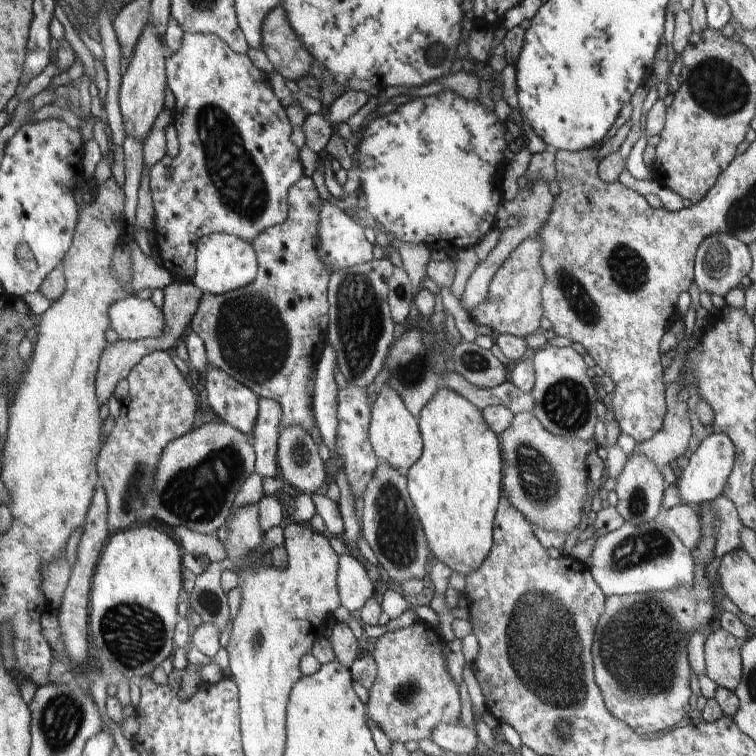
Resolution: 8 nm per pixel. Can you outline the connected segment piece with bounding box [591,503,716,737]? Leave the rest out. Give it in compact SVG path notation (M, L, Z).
M709 503L702 504L701 540L695 550L691 550L695 559L695 582L692 587L679 587L669 592L652 592L632 595L612 595L606 598L605 612L596 626L591 654L596 685L599 687L604 705L612 717L624 722L640 737L644 734L669 731L676 728L679 722L688 716L691 710L689 698L690 664L687 658L686 636L693 631L707 632L708 624L715 620L716 596L714 586L706 578L706 564L715 550L714 528L715 517L709 510Z

